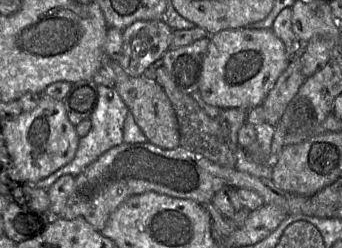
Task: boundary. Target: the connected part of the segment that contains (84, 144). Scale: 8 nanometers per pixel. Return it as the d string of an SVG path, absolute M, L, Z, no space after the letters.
M97 85L97 90L99 94L98 103L90 116L92 129L86 136L80 137L74 159L48 177L33 183L36 186L48 190L63 175L70 174L76 177L107 150L123 143L124 123L129 113L129 108L114 87L110 88L104 85Z

